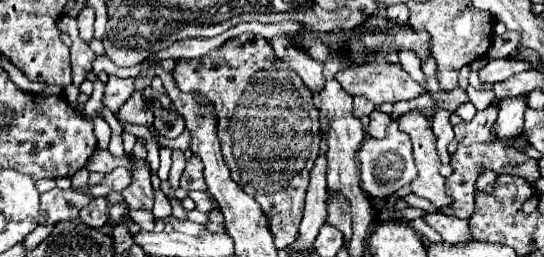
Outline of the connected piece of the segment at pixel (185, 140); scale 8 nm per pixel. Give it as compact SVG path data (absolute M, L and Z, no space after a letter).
M186 129L184 132L175 139L167 139L164 136L159 135L158 143L163 147L169 147L170 149L180 149L183 152L187 150L192 141L191 133Z

